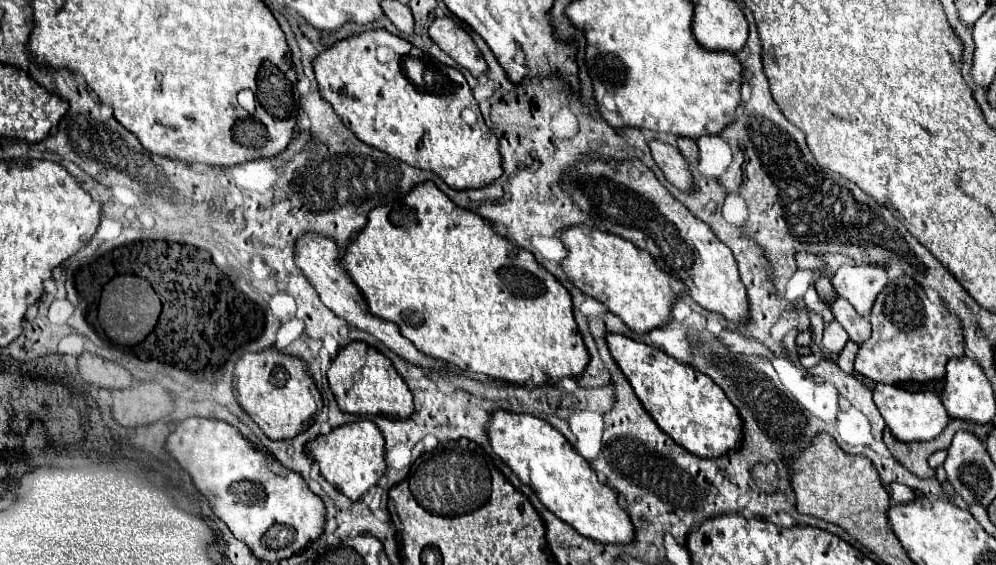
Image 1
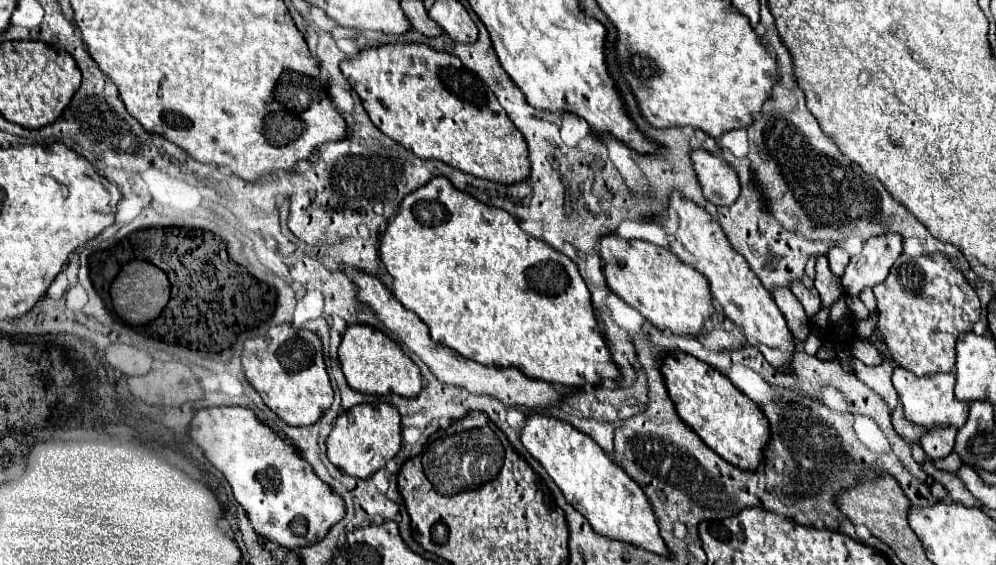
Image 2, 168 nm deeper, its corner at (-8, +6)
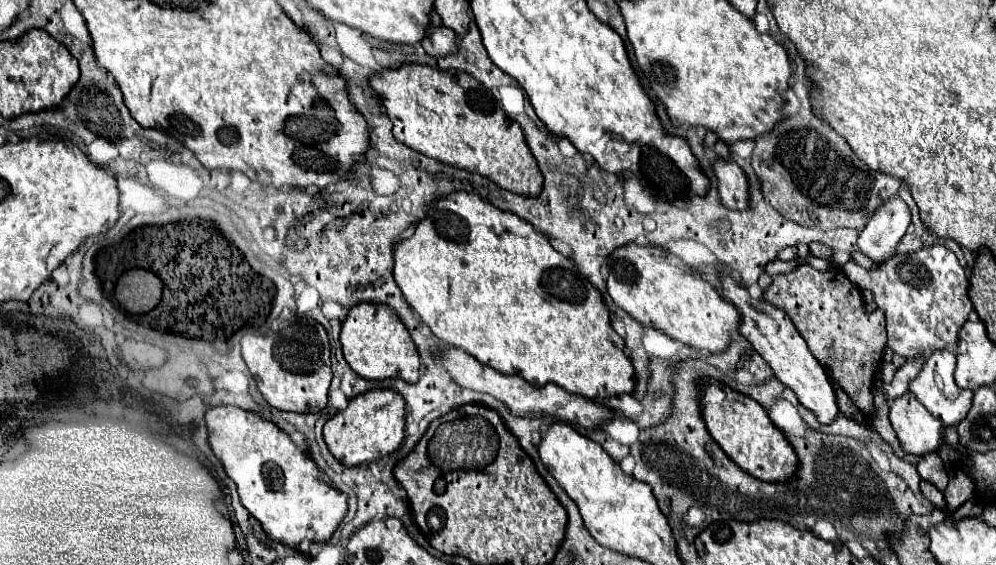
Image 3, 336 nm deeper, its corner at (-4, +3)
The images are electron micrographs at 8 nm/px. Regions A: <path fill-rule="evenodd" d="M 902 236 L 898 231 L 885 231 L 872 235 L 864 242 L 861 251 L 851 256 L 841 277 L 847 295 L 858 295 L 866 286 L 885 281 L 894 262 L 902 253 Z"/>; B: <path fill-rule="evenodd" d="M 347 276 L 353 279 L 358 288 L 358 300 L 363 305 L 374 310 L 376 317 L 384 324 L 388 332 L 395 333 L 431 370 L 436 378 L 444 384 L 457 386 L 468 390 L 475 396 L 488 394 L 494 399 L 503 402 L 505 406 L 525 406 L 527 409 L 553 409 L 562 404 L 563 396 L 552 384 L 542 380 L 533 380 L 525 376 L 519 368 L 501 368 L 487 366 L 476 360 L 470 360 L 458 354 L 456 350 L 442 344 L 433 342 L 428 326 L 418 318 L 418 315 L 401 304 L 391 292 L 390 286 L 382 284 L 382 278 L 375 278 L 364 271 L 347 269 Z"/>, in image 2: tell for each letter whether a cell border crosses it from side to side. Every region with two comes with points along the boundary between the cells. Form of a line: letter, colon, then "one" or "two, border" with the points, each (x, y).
A: one
B: one

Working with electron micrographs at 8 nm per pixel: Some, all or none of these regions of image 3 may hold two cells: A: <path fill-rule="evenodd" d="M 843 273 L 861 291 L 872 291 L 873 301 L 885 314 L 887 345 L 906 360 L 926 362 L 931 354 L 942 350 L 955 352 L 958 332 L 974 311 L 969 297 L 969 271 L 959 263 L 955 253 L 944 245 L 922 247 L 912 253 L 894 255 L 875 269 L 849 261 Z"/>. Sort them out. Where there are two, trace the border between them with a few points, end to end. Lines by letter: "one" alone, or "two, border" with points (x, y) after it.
A: one

